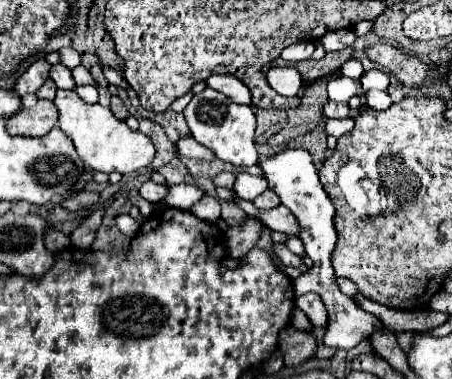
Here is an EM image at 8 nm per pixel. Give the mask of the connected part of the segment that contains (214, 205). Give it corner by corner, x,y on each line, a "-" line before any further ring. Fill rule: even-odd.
205,195
199,203
193,205
193,213
199,217
199,219
205,219
205,221
217,221
221,217
221,203
217,197
209,197

